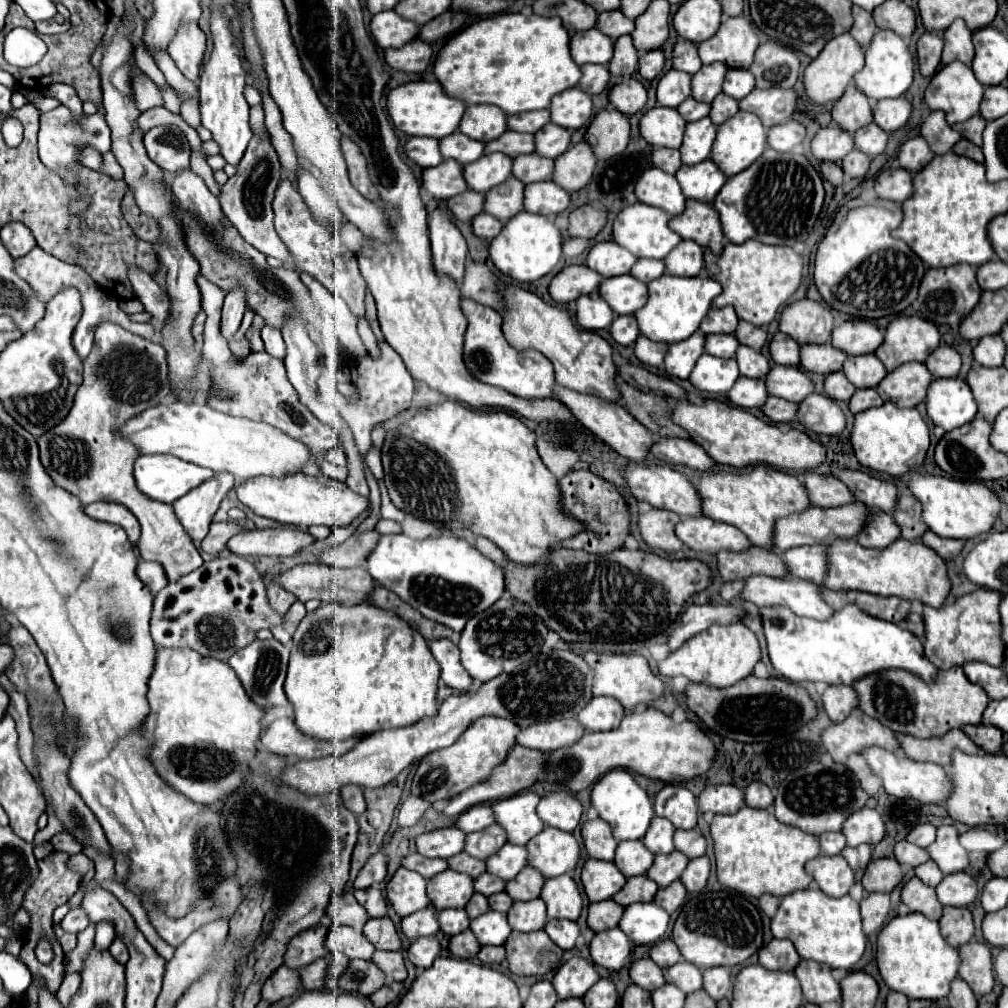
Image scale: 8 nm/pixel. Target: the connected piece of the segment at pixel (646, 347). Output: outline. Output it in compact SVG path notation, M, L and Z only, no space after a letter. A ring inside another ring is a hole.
M640 335L634 343L634 353L636 357L644 363L644 365L652 365L652 367L658 367L662 365L662 359L668 351L668 345L666 343L656 343L656 341L650 341L646 339L644 335Z

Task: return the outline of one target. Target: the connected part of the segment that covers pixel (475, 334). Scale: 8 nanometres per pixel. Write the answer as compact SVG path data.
M462 299L462 311L468 317L468 331L464 341L464 361L470 373L488 385L502 387L512 395L518 397L532 397L532 399L546 399L552 397L556 379L552 363L538 351L516 351L506 337L502 335L502 315L492 307L482 303L474 303L472 299Z

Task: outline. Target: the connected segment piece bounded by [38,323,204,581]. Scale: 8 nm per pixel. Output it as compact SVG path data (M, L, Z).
M102 323L96 329L92 353L84 359L84 383L80 385L68 417L46 435L38 439L40 461L56 485L76 495L84 505L94 501L112 501L126 505L142 525L138 541L140 557L158 561L168 579L176 581L192 573L204 561L178 523L172 505L154 503L146 499L134 483L134 459L140 455L138 447L126 443L118 435L118 409L122 399L140 399L142 411L158 405L170 393L166 351L152 341L146 341L120 325Z

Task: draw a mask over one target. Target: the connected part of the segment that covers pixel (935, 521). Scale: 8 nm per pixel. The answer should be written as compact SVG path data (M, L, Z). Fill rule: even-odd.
M914 473L908 487L924 507L926 525L930 527L930 531L934 531L940 537L952 537L952 539L964 539L964 541L978 537L982 533L988 533L996 523L996 519L1000 517L1002 501L984 483L956 481L956 479L946 479L938 475Z

